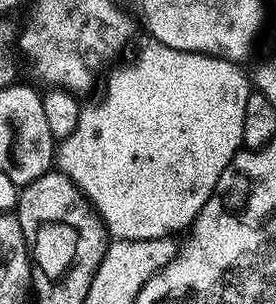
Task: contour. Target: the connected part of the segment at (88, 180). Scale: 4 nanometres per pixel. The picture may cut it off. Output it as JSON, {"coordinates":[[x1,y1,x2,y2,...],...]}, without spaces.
{"coordinates":[[147,42,147,47,135,57,131,63,118,67,106,79,106,92,99,103,86,103,80,113,80,121,76,121,76,129,67,139,61,140,56,147,56,167,62,174,73,181,75,187,88,200,90,207,97,212,106,234,111,240,127,239,128,241,144,241,156,237,177,236,177,231,185,232,194,222,194,218,204,209,208,197,216,189,216,181,220,181,220,173,232,162,242,147,244,137,244,105,248,105,248,97,252,93,252,85,242,73,237,62,212,55,202,55,199,51,181,51,172,49,163,43]]}

